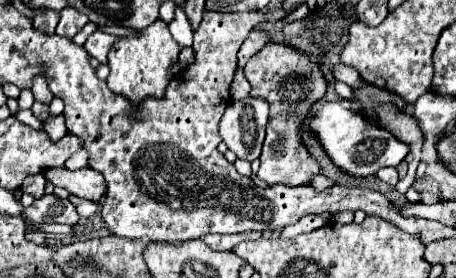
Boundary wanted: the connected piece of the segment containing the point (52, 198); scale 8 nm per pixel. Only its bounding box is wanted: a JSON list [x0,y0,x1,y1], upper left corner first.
[24,194,80,226]

